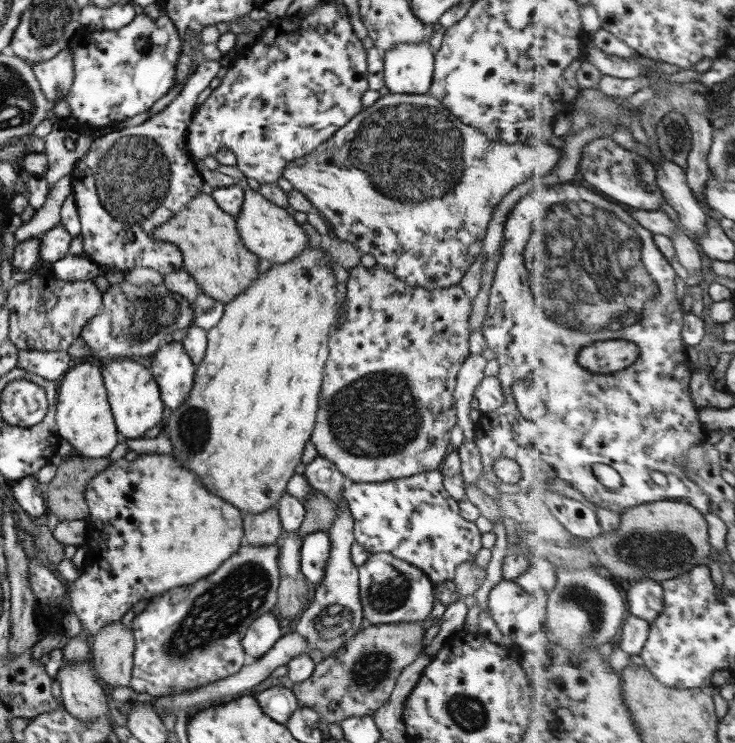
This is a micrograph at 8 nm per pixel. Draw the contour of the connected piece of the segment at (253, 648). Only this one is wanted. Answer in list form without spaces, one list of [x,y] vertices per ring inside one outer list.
[[[271,612],[255,618],[241,639],[241,646],[248,661],[260,659],[281,635],[277,619]]]

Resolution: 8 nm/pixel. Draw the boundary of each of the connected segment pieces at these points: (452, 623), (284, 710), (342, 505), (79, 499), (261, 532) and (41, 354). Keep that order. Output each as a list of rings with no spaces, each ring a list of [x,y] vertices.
[[[455,600],[445,606],[444,613],[439,620],[438,635],[435,635],[425,647],[425,654],[429,656],[429,660],[432,659],[438,648],[441,648],[445,640],[456,633],[463,632],[465,614],[467,614],[467,607],[462,600]]]
[[[274,682],[263,684],[252,692],[260,709],[275,722],[284,725],[284,722],[296,709],[296,698],[293,691]]]
[[[341,498],[336,503],[337,512],[333,525],[329,528],[329,560],[325,564],[323,580],[315,585],[313,601],[297,618],[295,631],[305,637],[305,643],[311,649],[319,649],[324,656],[339,649],[349,637],[361,629],[362,608],[358,596],[358,572],[351,562],[350,546],[354,541],[352,518],[347,502]]]
[[[72,453],[56,466],[55,475],[45,485],[47,509],[59,522],[85,520],[87,505],[83,498],[88,480],[110,465],[109,458],[89,459]]]
[[[269,508],[269,510],[263,510],[259,514],[251,514],[251,512],[245,512],[242,518],[242,542],[251,546],[269,546],[274,544],[277,537],[281,535],[282,529],[280,526],[280,520],[278,516],[278,510]]]
[[[17,350],[17,367],[47,381],[59,382],[69,370],[71,359],[66,351]]]

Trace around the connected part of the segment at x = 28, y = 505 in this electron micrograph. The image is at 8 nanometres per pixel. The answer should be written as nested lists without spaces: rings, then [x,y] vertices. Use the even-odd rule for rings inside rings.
[[[35,475],[25,476],[13,482],[12,495],[15,502],[33,520],[40,520],[45,511],[45,504],[43,504],[43,498],[40,495],[41,488]]]

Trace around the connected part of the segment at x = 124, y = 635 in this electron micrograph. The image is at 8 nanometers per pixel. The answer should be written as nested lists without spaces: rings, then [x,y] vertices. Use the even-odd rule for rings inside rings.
[[[120,621],[111,622],[97,630],[90,645],[92,669],[109,686],[108,690],[128,686],[134,648],[131,630],[122,626]]]

